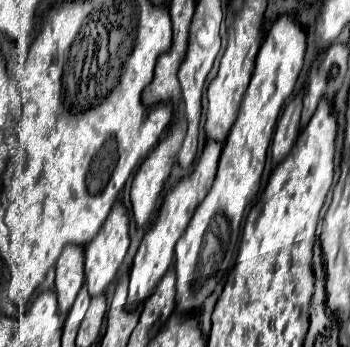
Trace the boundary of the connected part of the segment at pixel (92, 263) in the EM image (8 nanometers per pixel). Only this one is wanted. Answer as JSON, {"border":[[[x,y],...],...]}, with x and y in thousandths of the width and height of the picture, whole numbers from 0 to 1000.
{"border":[[[329,582],[300,646],[289,651],[289,663],[277,669],[277,680],[243,709],[243,818],[260,853],[294,847],[300,830],[317,818],[317,807],[329,801],[357,732],[369,715],[369,622],[363,622],[363,599],[346,582]]]}

